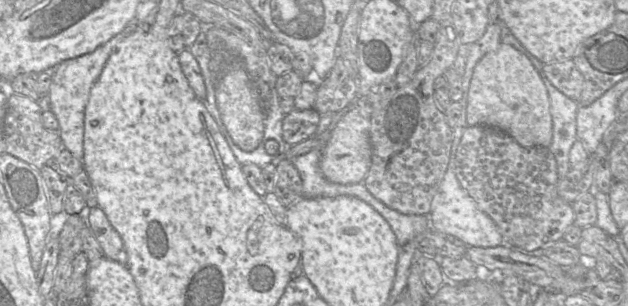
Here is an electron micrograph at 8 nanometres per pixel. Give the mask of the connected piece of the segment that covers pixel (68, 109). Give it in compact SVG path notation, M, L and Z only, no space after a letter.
M148 23L128 25L121 33L115 35L93 52L62 61L56 68L50 68L44 71L53 74L52 83L48 94L41 95L40 99L36 102L38 102L43 111L51 110L51 112L54 113L59 122L59 135L63 142L63 146L70 151L76 159L82 161L84 158L85 113L90 91L95 81L100 76L113 48L120 41L133 33L148 31L150 26L151 25Z

